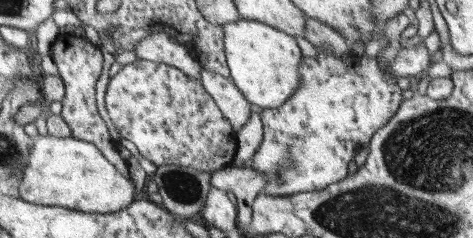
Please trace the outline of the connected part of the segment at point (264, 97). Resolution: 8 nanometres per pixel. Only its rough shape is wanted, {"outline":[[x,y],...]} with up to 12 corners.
{"outline":[[260,21],[222,25],[232,81],[262,108],[301,85],[293,36]]}

